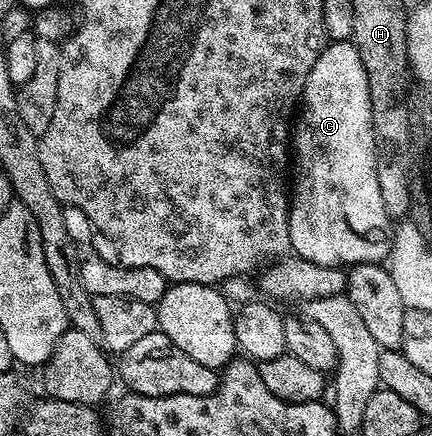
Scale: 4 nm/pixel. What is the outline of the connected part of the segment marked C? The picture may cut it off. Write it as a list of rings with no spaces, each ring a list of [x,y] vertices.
[[[331,41],[320,51],[317,63],[313,63],[313,71],[309,71],[301,98],[301,112],[293,129],[293,165],[289,231],[294,256],[313,264],[338,267],[382,262],[391,251],[393,233],[390,228],[387,230],[389,218],[385,201],[381,199],[381,187],[377,187],[369,79],[361,55],[351,41]]]

